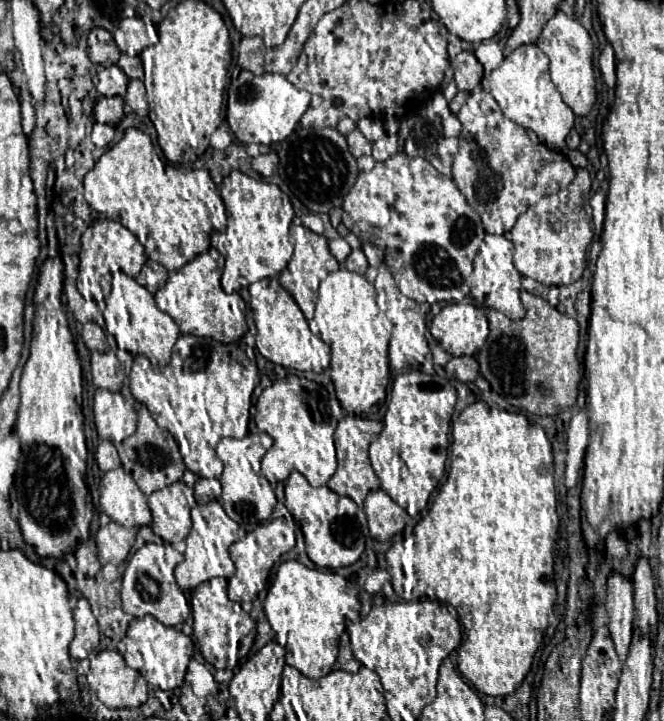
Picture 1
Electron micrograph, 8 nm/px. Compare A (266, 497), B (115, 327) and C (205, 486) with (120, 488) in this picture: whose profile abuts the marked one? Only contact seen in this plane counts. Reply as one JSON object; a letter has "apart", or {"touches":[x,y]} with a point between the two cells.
{"A":"apart","B":"apart","C":"apart"}

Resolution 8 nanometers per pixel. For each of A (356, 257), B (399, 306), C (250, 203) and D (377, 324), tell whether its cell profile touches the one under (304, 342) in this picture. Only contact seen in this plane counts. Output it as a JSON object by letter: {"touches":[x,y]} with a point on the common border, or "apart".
{"A":"apart","B":"apart","C":{"touches":[260,280]},"D":{"touches":[327,345]}}

